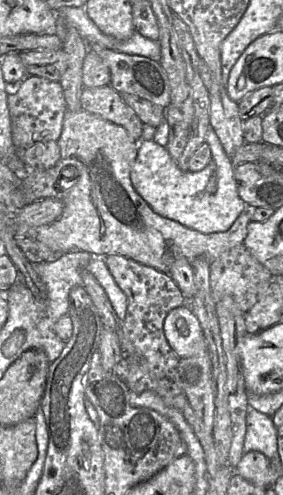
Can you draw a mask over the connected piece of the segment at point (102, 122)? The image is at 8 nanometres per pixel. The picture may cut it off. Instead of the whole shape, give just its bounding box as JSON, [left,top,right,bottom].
[16,109,254,273]

